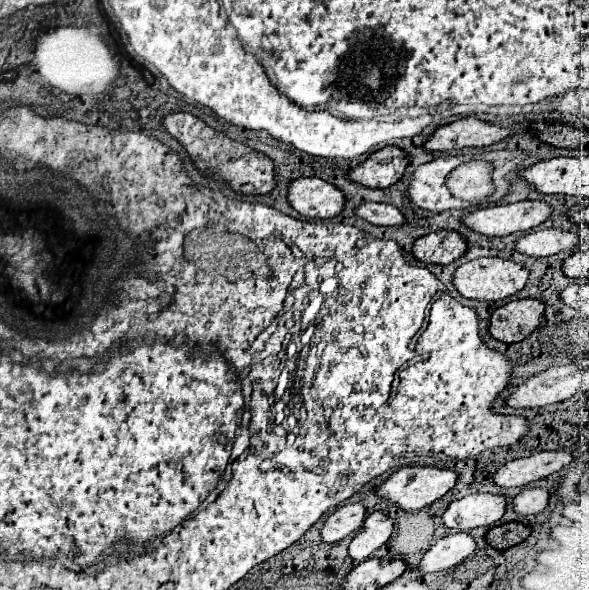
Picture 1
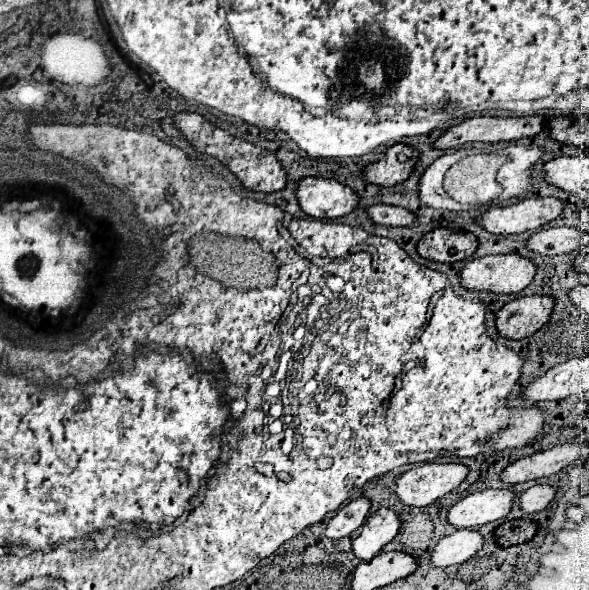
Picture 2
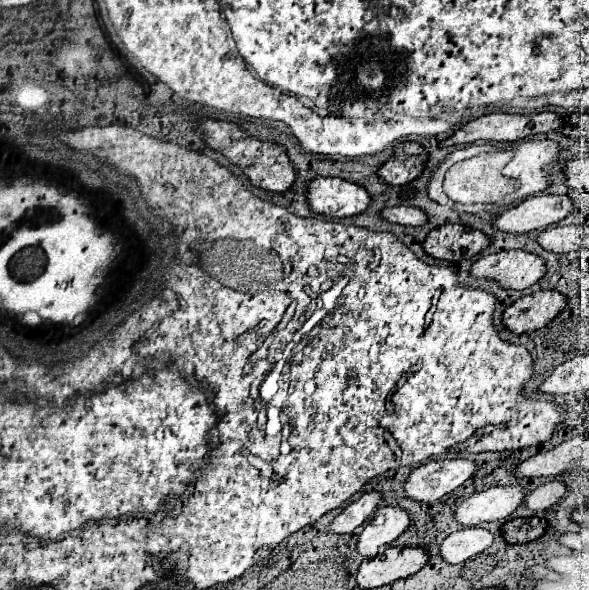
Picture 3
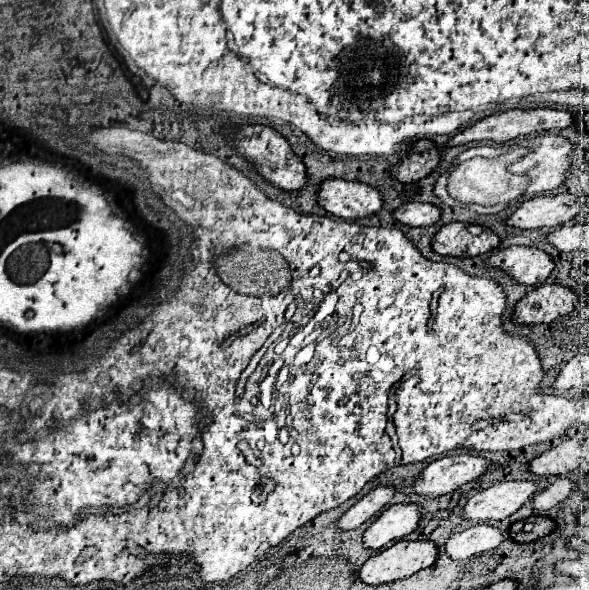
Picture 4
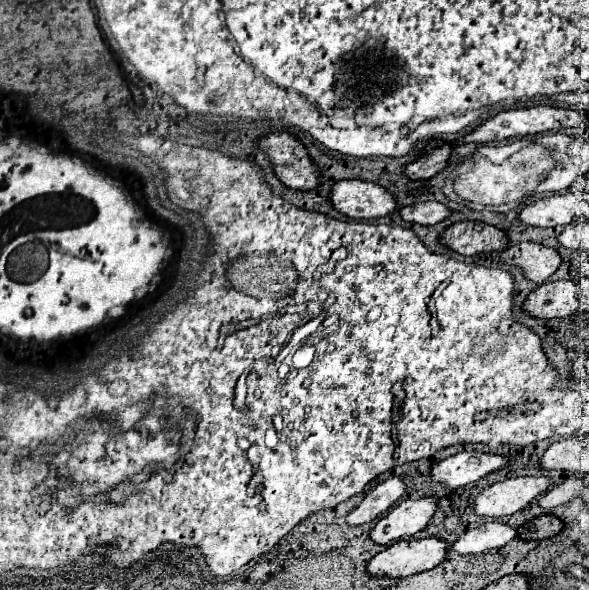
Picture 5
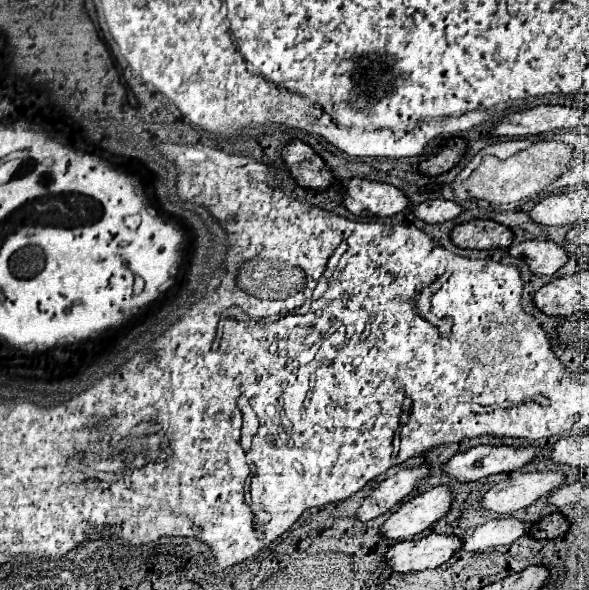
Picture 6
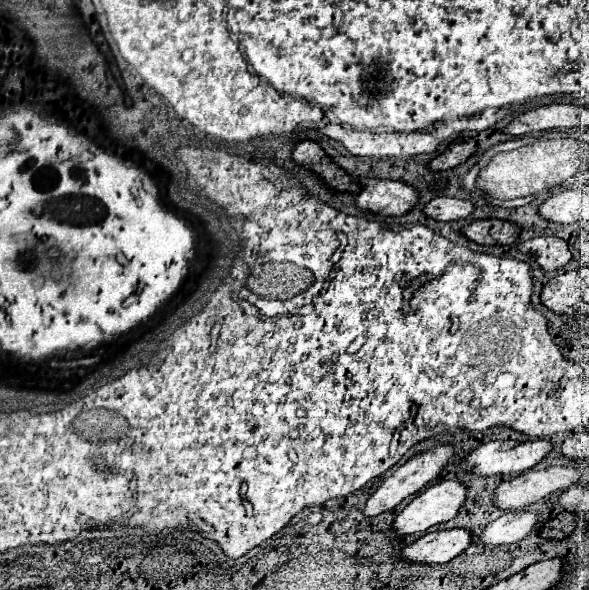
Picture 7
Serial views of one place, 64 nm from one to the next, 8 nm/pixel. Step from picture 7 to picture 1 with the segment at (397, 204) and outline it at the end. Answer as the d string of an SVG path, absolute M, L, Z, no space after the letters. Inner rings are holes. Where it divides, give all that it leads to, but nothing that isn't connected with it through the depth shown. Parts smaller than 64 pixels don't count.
M298 178L290 182L288 200L304 218L334 218L346 206L344 192L320 178Z

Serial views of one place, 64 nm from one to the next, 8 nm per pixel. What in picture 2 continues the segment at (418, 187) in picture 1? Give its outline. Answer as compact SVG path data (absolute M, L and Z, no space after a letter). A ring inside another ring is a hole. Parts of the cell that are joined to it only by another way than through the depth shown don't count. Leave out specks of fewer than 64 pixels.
M442 156L430 164L430 168L420 178L420 200L432 208L446 208L446 210L462 210L460 204L452 202L448 194L442 190L442 176L452 166L450 156Z

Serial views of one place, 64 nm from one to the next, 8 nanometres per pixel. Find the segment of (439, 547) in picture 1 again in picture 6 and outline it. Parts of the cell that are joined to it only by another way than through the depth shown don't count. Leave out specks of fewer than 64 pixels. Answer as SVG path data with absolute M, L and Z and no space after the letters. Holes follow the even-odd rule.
M504 516L492 522L486 522L480 526L472 536L464 538L464 550L484 550L490 546L500 546L500 544L512 544L526 532L526 522L518 520L514 516Z

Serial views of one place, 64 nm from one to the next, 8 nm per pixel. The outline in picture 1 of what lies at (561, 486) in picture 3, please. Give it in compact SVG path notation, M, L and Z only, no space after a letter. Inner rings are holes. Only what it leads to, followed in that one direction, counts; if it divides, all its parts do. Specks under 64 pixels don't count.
M524 488L516 498L514 498L514 510L518 514L538 514L548 506L550 492L548 488Z

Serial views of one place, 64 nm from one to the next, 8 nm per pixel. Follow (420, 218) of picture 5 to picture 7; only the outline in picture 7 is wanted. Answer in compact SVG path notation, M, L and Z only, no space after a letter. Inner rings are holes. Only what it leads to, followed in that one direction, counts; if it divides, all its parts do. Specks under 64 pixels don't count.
M434 198L424 208L424 212L430 218L442 220L442 222L468 218L474 210L476 210L476 204L472 204L470 200L462 200L462 198Z

